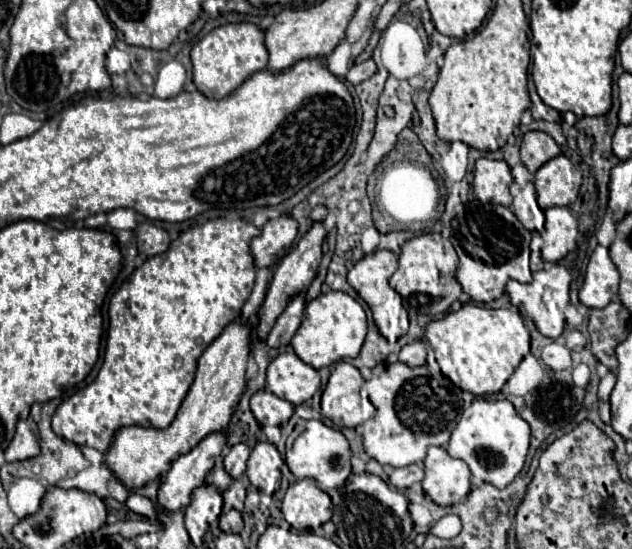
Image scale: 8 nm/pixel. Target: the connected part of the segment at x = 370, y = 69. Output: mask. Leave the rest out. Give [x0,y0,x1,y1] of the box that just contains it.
[346,59,376,85]

